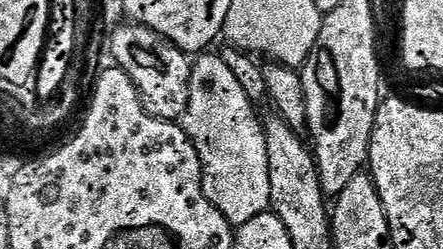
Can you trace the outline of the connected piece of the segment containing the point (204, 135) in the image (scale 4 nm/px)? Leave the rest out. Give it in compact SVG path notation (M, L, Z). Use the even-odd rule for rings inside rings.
M201 55L193 61L193 78L191 79L191 99L187 103L187 111L183 118L183 128L191 139L191 143L195 147L195 151L201 160L201 171L205 178L203 183L203 191L207 195L207 199L211 199L211 203L215 203L215 207L219 207L219 211L228 219L229 224L234 227L239 227L243 223L247 223L251 219L255 219L255 215L266 212L270 208L269 200L271 199L271 175L269 174L269 164L267 163L267 143L265 142L265 126L262 118L257 118L255 110L255 102L247 99L247 91L243 91L239 79L235 79L231 67L227 67L227 63L223 63L220 55L214 57L205 57L209 55Z

